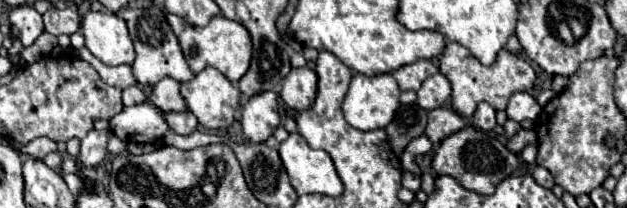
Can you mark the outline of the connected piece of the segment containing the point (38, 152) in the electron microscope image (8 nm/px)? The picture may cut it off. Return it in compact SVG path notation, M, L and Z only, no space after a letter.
M39 136L37 140L29 142L27 146L21 146L21 144L17 144L17 146L23 150L23 154L27 154L31 158L39 158L39 160L43 160L45 154L57 150L57 142L53 142L53 140L45 138L45 136Z

